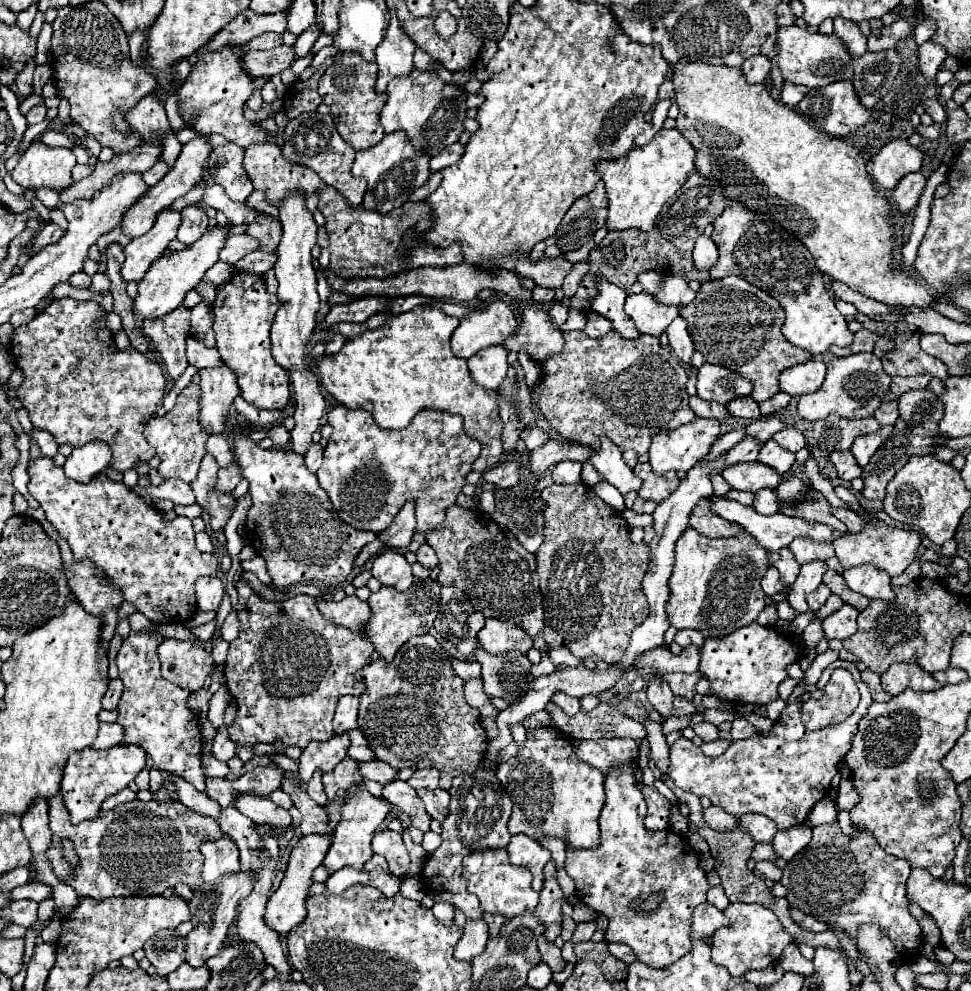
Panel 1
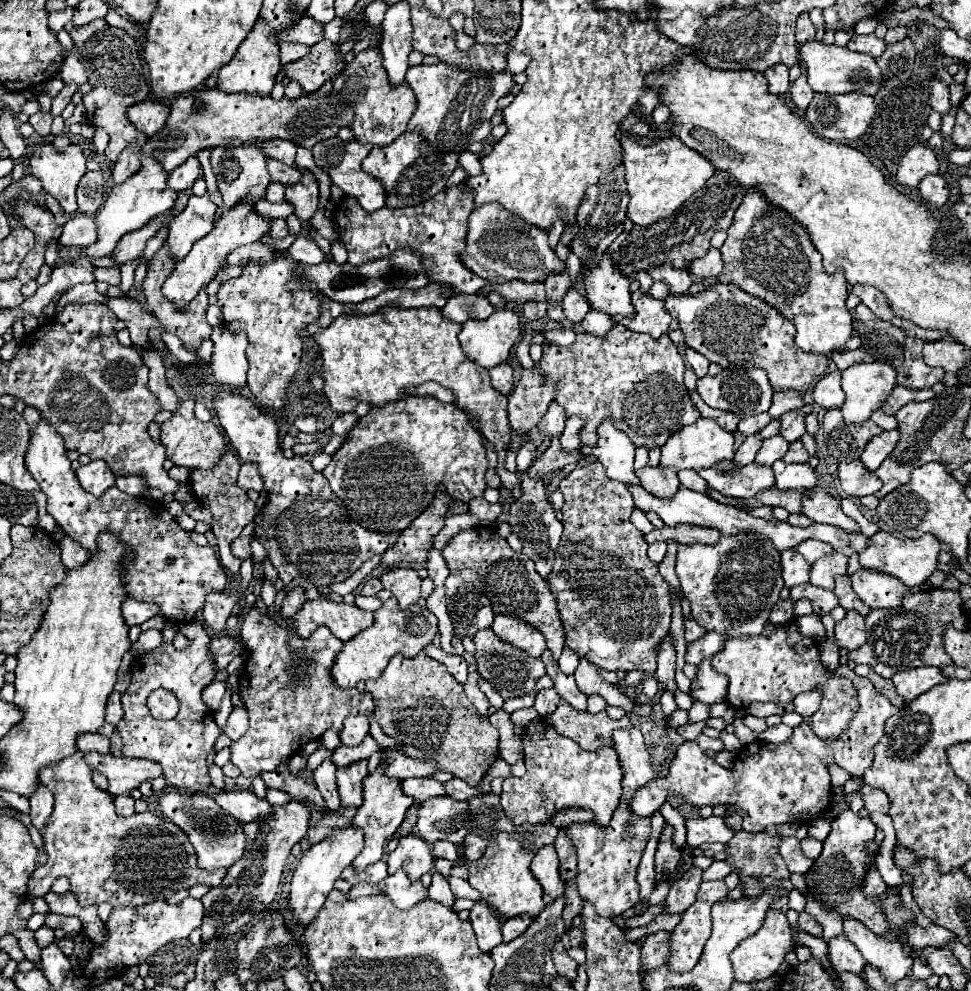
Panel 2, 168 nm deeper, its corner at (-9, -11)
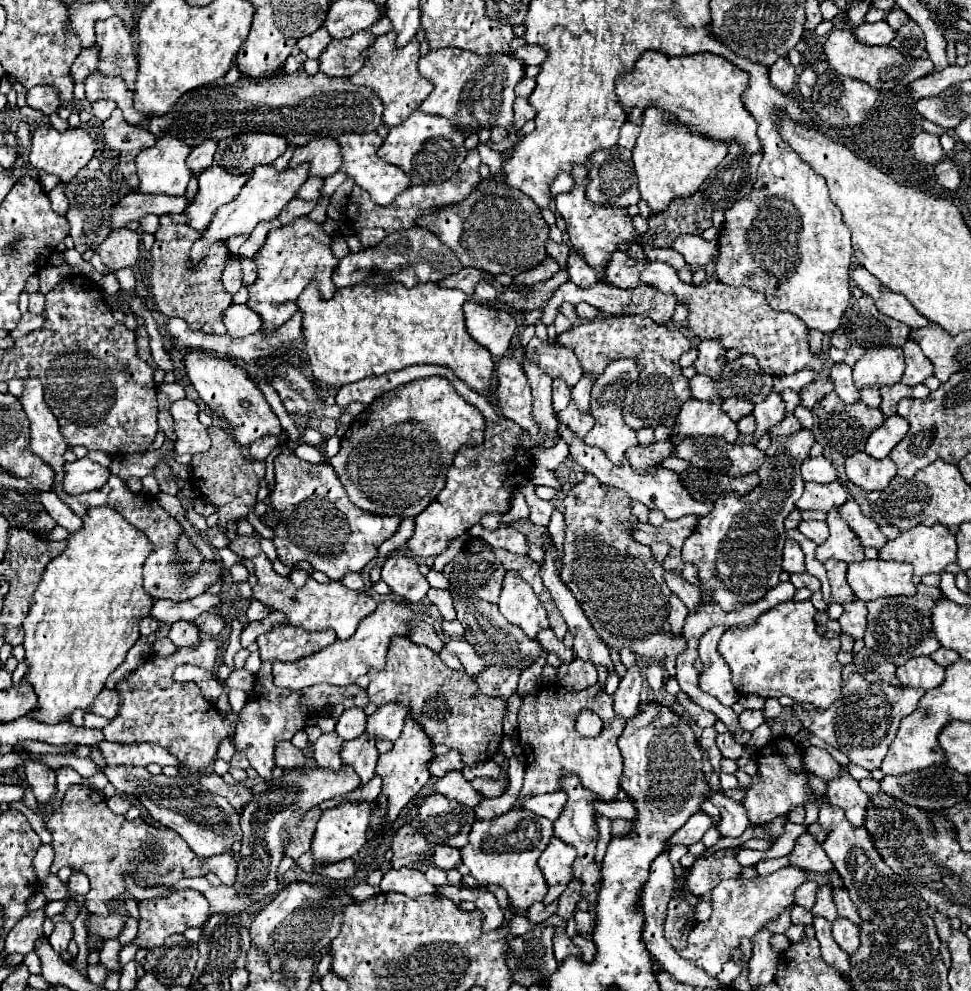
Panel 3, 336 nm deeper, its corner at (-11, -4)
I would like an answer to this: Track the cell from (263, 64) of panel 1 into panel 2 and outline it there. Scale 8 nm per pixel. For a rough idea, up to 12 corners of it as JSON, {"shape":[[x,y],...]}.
{"shape":[[331,40],[285,66],[305,92],[341,74],[343,56]]}

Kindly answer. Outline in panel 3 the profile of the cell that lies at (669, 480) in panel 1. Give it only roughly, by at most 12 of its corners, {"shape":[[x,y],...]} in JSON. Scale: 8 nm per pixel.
{"shape":[[673,441],[627,451],[637,473],[653,473],[673,455]]}

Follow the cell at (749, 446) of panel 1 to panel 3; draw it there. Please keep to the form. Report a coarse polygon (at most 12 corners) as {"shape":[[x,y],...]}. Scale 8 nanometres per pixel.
{"shape":[[787,415],[771,437],[789,437],[801,429],[795,415]]}

